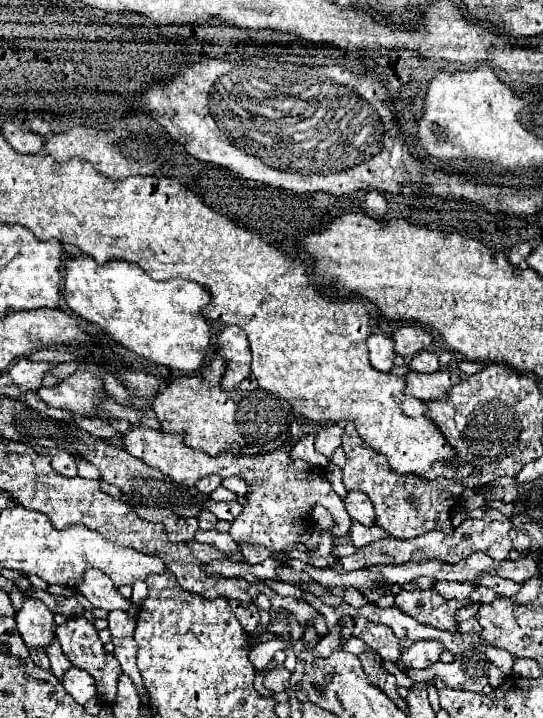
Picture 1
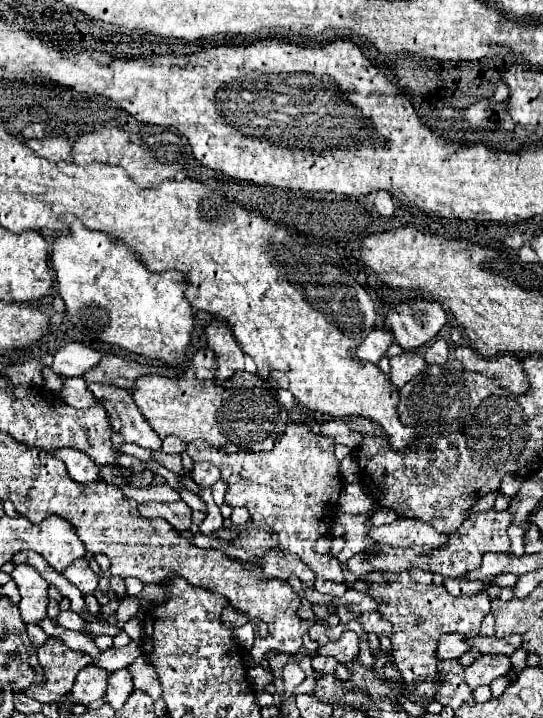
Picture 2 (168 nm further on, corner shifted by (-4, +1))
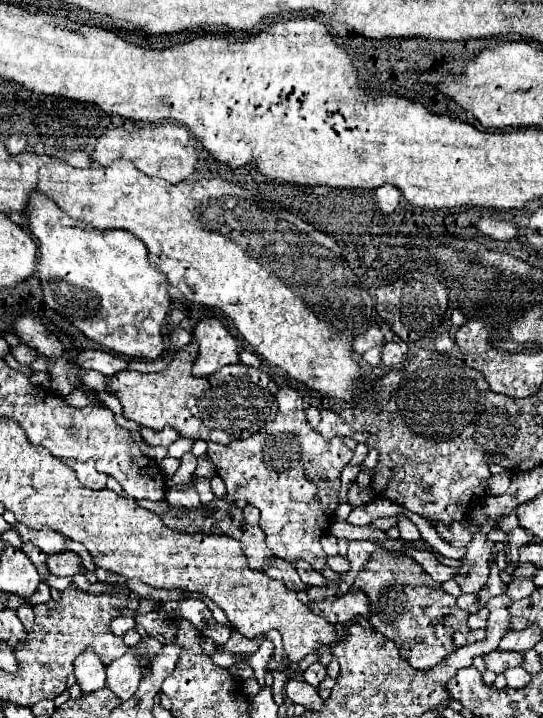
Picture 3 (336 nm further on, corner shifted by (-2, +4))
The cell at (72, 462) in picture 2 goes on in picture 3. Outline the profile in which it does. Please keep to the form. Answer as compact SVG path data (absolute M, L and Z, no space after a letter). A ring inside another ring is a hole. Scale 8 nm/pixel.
M66 461L74 471L76 471L76 477L78 477L78 481L84 485L84 487L88 487L88 489L104 489L106 487L106 475L104 473L98 473L96 471L96 467L94 467L94 463L90 463L90 461L86 461L86 463L78 463L78 461Z

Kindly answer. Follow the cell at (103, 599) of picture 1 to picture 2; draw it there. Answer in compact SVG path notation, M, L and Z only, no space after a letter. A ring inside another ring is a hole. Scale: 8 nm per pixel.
M84 558L68 566L68 570L64 570L64 578L68 578L84 596L92 594L98 588L98 576L92 572L88 560Z

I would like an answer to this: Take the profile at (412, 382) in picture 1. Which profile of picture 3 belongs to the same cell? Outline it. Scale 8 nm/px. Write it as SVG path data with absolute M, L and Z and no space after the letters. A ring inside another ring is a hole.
M398 335L390 343L382 345L380 359L386 367L402 367L406 357L408 357L408 345Z

